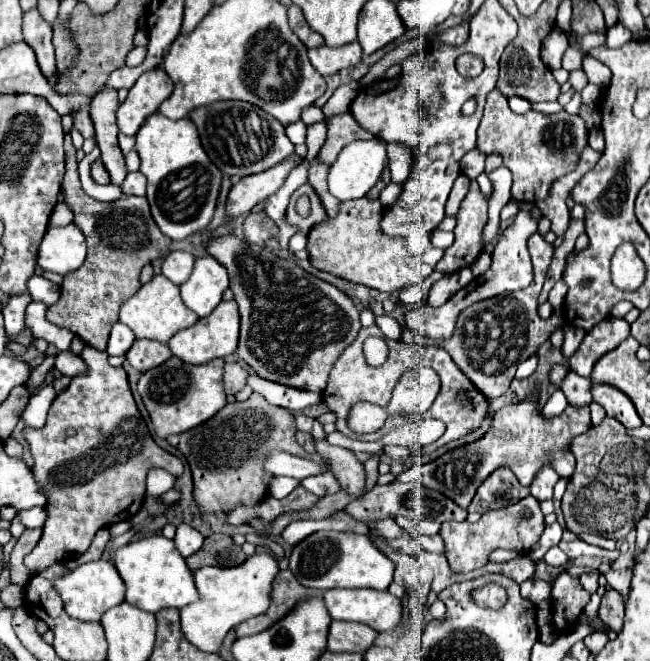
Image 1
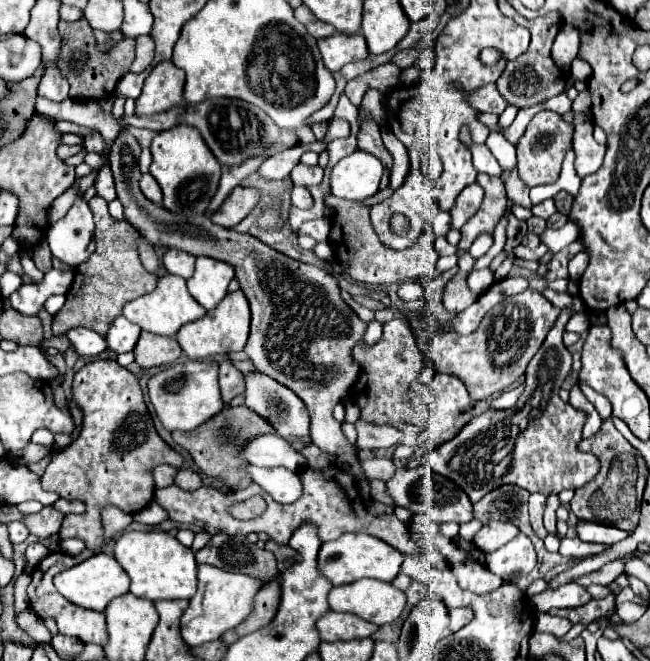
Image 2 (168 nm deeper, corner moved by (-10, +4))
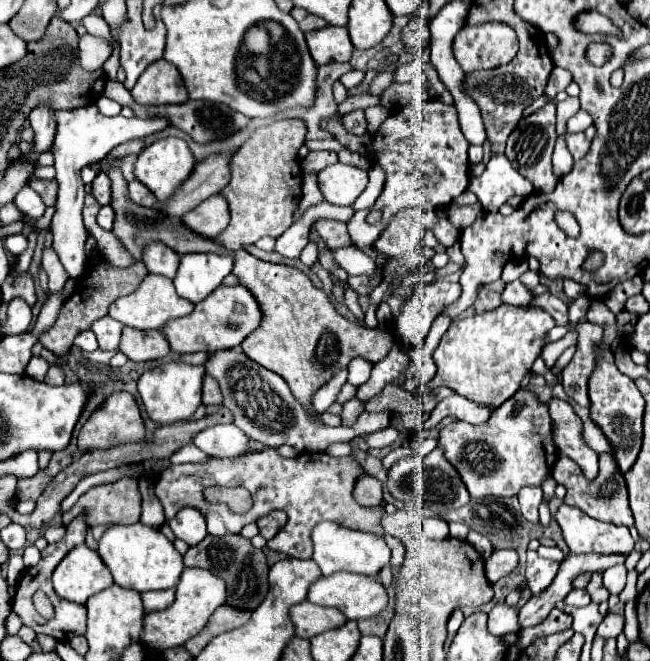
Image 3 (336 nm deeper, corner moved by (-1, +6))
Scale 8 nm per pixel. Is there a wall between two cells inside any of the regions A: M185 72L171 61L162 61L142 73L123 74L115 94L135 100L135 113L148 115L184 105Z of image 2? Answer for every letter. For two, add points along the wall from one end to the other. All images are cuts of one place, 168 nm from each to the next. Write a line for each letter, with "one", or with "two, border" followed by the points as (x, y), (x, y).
A: two, border (151, 67), (143, 84), (136, 100)

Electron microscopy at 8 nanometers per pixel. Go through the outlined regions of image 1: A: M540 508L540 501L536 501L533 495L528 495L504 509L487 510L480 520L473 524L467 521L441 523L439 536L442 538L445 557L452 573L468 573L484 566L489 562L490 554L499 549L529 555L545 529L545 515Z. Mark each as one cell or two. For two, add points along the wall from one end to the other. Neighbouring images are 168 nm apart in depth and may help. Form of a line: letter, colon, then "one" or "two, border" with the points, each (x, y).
A: one

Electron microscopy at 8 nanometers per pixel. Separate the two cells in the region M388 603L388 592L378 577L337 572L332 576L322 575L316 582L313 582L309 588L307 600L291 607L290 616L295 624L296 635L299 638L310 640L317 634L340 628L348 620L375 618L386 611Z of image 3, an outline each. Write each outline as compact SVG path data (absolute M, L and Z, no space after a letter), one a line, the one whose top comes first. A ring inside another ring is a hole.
M337 572L332 576L322 575L316 582L313 582L309 588L307 600L319 606L335 607L341 610L348 620L358 621L375 618L386 611L389 595L378 577Z
M309 600L291 607L290 616L295 624L296 635L306 640L328 630L340 628L348 622L347 616L341 610L312 604Z

